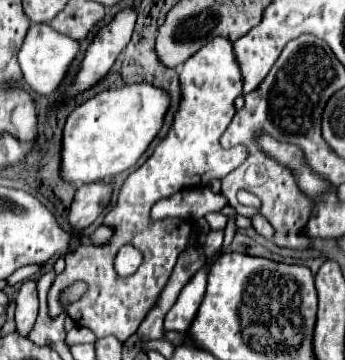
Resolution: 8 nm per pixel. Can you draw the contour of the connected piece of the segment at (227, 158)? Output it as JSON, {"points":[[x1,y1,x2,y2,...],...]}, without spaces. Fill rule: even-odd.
{"points":[[215,37,211,39,207,45,203,45,203,49,199,49,199,53,195,53,193,57,189,57,183,67,181,67,181,73,179,73,179,79,181,79,181,93,183,93,183,101,181,101,181,107,179,107,179,113,175,115,175,121,173,121,173,127,169,129,167,137,157,145,155,153,137,169,133,171,123,187,121,187,121,193,119,193,119,199,117,199,117,205,105,215,105,223,107,225,113,225,115,227,115,235,111,237,111,243,107,247,79,247,75,249,73,253,67,253,65,255,65,271,61,275,57,275,57,279,53,281,51,289,49,289,49,297,47,297,47,305,49,305,49,315,55,319,59,313,61,313,61,305,59,305,59,291,65,289,67,285,71,285,73,281,87,281,89,285,89,291,83,299,79,299,77,303,71,303,67,313,69,317,81,325,81,327,87,327,91,329,97,337,107,337,107,335,115,335,119,341,127,341,129,335,133,335,137,331,137,327,141,325,141,321,147,317,147,313,157,305,157,299,159,299,159,293,165,289,167,281,169,281,169,275,173,271,179,257,179,253,187,247,189,239,187,235,191,233,191,225,185,223,185,239,171,239,169,235,175,233,179,235,179,223,171,229,169,223,149,223,149,211,151,207,159,201,159,199,165,199,165,197,171,197,173,193,179,193,179,191,185,191,185,189,201,189,201,187,207,187,211,181,215,179,223,179,227,177,233,169,237,169,245,159,248,157,248,150,242,145,235,146,235,149,223,149,219,139,221,135,225,133,225,129,229,127,233,115,235,115,235,99,239,95,243,95,243,79,241,79,241,67,237,63,237,57,235,57,235,51,233,51,233,43,225,37],[125,243,133,243,141,253,143,253,143,263,141,263,141,269,137,269,137,273,129,275,129,277,121,277,115,273,115,255,119,251,119,247,123,247]]}

